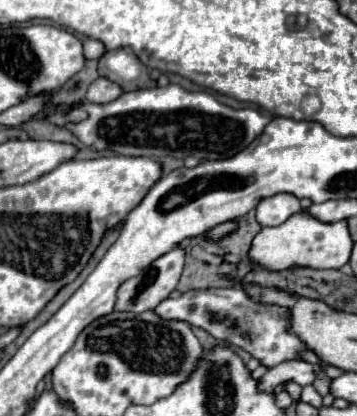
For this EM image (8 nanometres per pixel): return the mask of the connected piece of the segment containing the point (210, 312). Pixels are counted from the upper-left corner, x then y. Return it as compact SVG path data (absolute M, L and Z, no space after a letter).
M241 287L187 291L177 299L167 297L155 307L155 313L159 313L163 319L187 321L223 343L241 347L267 369L273 369L285 361L301 359L301 351L309 349L299 335L291 333L291 315L287 307L255 301Z

